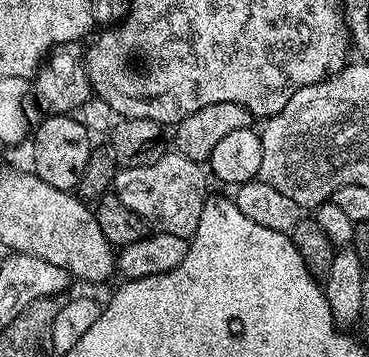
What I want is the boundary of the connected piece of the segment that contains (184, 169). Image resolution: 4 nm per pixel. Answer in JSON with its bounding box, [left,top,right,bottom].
[112,150,209,239]

